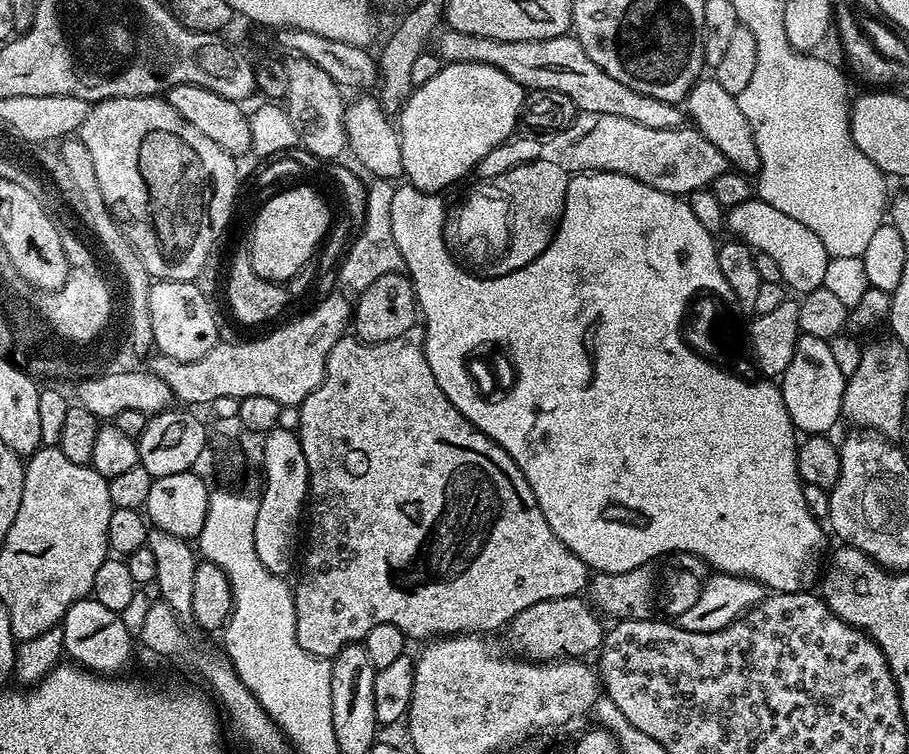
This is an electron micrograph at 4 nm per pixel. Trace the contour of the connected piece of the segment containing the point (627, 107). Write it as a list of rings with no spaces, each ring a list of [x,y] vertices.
[[[448,28],[441,31],[439,36],[438,55],[441,61],[449,64],[482,62],[494,66],[504,74],[510,74],[510,78],[514,78],[525,90],[541,88],[566,94],[576,103],[580,112],[618,114],[618,118],[630,118],[630,122],[638,122],[638,126],[650,126],[654,130],[679,128],[685,123],[685,113],[677,105],[662,102],[662,98],[650,98],[650,94],[638,94],[638,90],[630,90],[630,86],[622,86],[622,82],[610,78],[610,74],[606,74],[602,66],[590,62],[586,50],[582,50],[575,35],[565,34],[545,40],[502,42],[498,38],[462,34],[458,30]]]

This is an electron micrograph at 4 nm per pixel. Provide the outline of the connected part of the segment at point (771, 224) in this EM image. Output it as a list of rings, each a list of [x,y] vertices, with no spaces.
[[[753,198],[727,211],[726,226],[741,243],[745,243],[753,251],[769,255],[781,268],[784,284],[791,291],[793,289],[803,296],[823,287],[831,257],[819,237],[815,236],[814,230],[807,229],[802,222],[795,221],[765,200]]]

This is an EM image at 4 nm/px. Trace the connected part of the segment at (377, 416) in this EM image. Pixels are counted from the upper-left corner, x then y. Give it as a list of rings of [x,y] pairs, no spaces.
[[[417,322],[414,326],[410,326],[410,330],[406,330],[406,334],[398,334],[398,338],[390,338],[390,342],[382,342],[381,344],[366,344],[363,340],[357,340],[355,335],[352,334],[345,335],[338,342],[334,342],[334,346],[330,350],[330,354],[326,360],[324,381],[298,407],[300,409],[298,435],[300,437],[300,445],[302,446],[302,454],[306,454],[306,466],[308,467],[308,499],[306,501],[308,545],[305,548],[303,545],[302,548],[302,559],[298,564],[300,577],[297,578],[296,584],[294,580],[292,601],[294,602],[294,610],[296,611],[296,637],[298,638],[298,646],[302,646],[302,650],[306,650],[312,656],[331,658],[338,654],[338,650],[342,650],[350,644],[361,643],[366,638],[366,634],[370,634],[370,630],[374,630],[374,626],[382,626],[383,624],[398,626],[398,630],[402,630],[405,637],[412,639],[413,636],[414,639],[420,640],[419,642],[427,642],[433,638],[442,636],[489,634],[488,632],[494,631],[495,628],[501,627],[500,629],[503,629],[505,626],[511,624],[515,616],[522,614],[522,610],[526,610],[538,602],[557,600],[558,598],[566,598],[567,596],[578,596],[589,587],[590,569],[588,565],[582,562],[582,558],[578,558],[578,554],[574,554],[561,542],[558,534],[554,534],[554,530],[550,530],[550,522],[546,522],[546,514],[542,514],[542,510],[538,506],[538,498],[534,498],[534,490],[530,490],[530,482],[526,482],[526,478],[522,474],[522,470],[518,470],[514,458],[510,458],[510,454],[506,454],[506,450],[502,450],[502,446],[498,446],[486,434],[482,434],[482,430],[474,427],[456,409],[454,402],[450,402],[450,398],[446,398],[446,394],[442,394],[442,386],[438,386],[438,382],[434,378],[434,370],[430,370],[430,362],[426,362],[423,323]]]

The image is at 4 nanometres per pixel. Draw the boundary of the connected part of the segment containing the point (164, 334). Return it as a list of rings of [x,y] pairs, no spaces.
[[[156,280],[147,294],[148,324],[154,330],[154,348],[161,356],[182,362],[194,362],[202,354],[210,354],[221,339],[220,328],[216,325],[213,301],[204,296],[196,282],[187,280]]]

